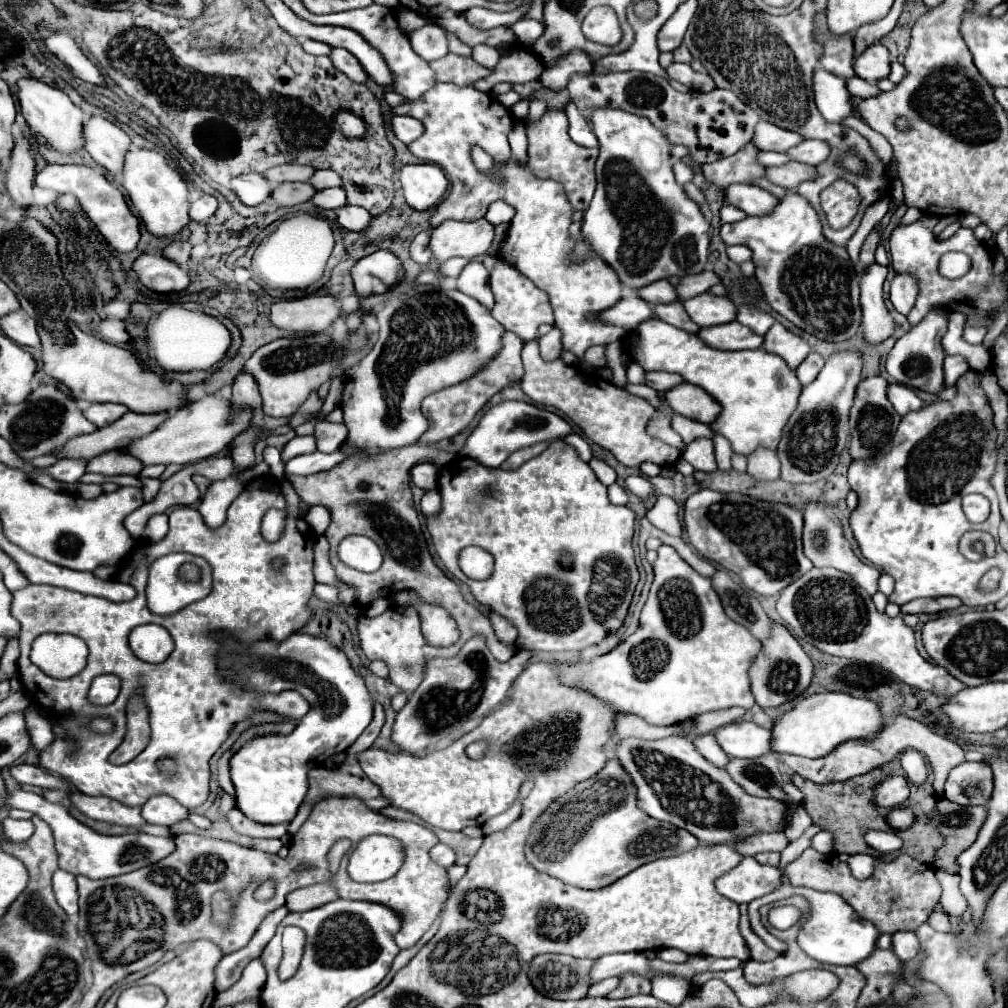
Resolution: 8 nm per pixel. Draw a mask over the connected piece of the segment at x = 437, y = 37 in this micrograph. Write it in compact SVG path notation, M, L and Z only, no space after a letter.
M427 24L427 26L411 32L409 40L411 40L413 50L427 62L443 58L449 52L445 30L437 24Z

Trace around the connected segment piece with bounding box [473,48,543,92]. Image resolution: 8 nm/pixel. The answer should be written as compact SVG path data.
M513 48L509 52L503 52L497 66L487 78L477 80L473 86L475 90L491 92L491 88L497 82L511 82L511 84L525 84L531 80L539 80L543 72L543 66L539 66L539 60L521 48Z

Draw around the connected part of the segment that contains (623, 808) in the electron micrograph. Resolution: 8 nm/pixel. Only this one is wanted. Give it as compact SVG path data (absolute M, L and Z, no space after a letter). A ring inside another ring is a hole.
M611 758L601 772L577 786L587 786L587 798L553 804L553 808L549 808L531 830L531 836L525 844L525 856L539 872L547 872L565 884L595 890L613 884L647 862L663 856L677 856L699 846L699 840L693 834L687 834L687 830L659 822L637 806L635 784L617 758ZM593 814L599 816L593 818ZM557 826L561 830L559 840L555 842Z

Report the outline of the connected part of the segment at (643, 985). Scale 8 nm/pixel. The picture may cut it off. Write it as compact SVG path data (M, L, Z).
M623 974L619 978L621 978L621 984L617 990L613 990L609 994L609 998L627 998L633 994L649 994L651 992L651 984L647 980L641 980L635 974Z

